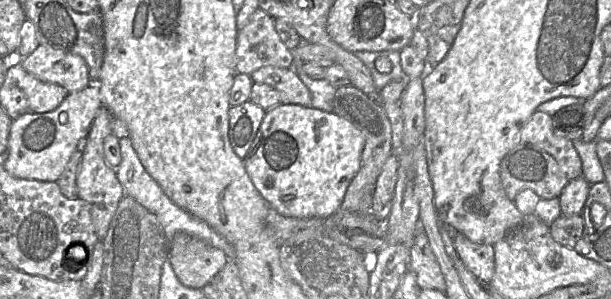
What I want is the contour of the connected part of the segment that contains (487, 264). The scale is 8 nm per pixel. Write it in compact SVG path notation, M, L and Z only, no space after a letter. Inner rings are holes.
M454 232L453 244L466 268L482 282L489 283L495 272L493 245L474 243L460 232Z

